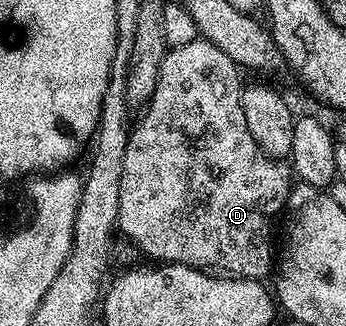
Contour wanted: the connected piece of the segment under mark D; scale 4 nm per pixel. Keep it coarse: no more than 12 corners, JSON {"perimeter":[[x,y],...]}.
{"perimeter":[[173,46],[117,223],[155,262],[271,276],[292,173],[240,66]]}

